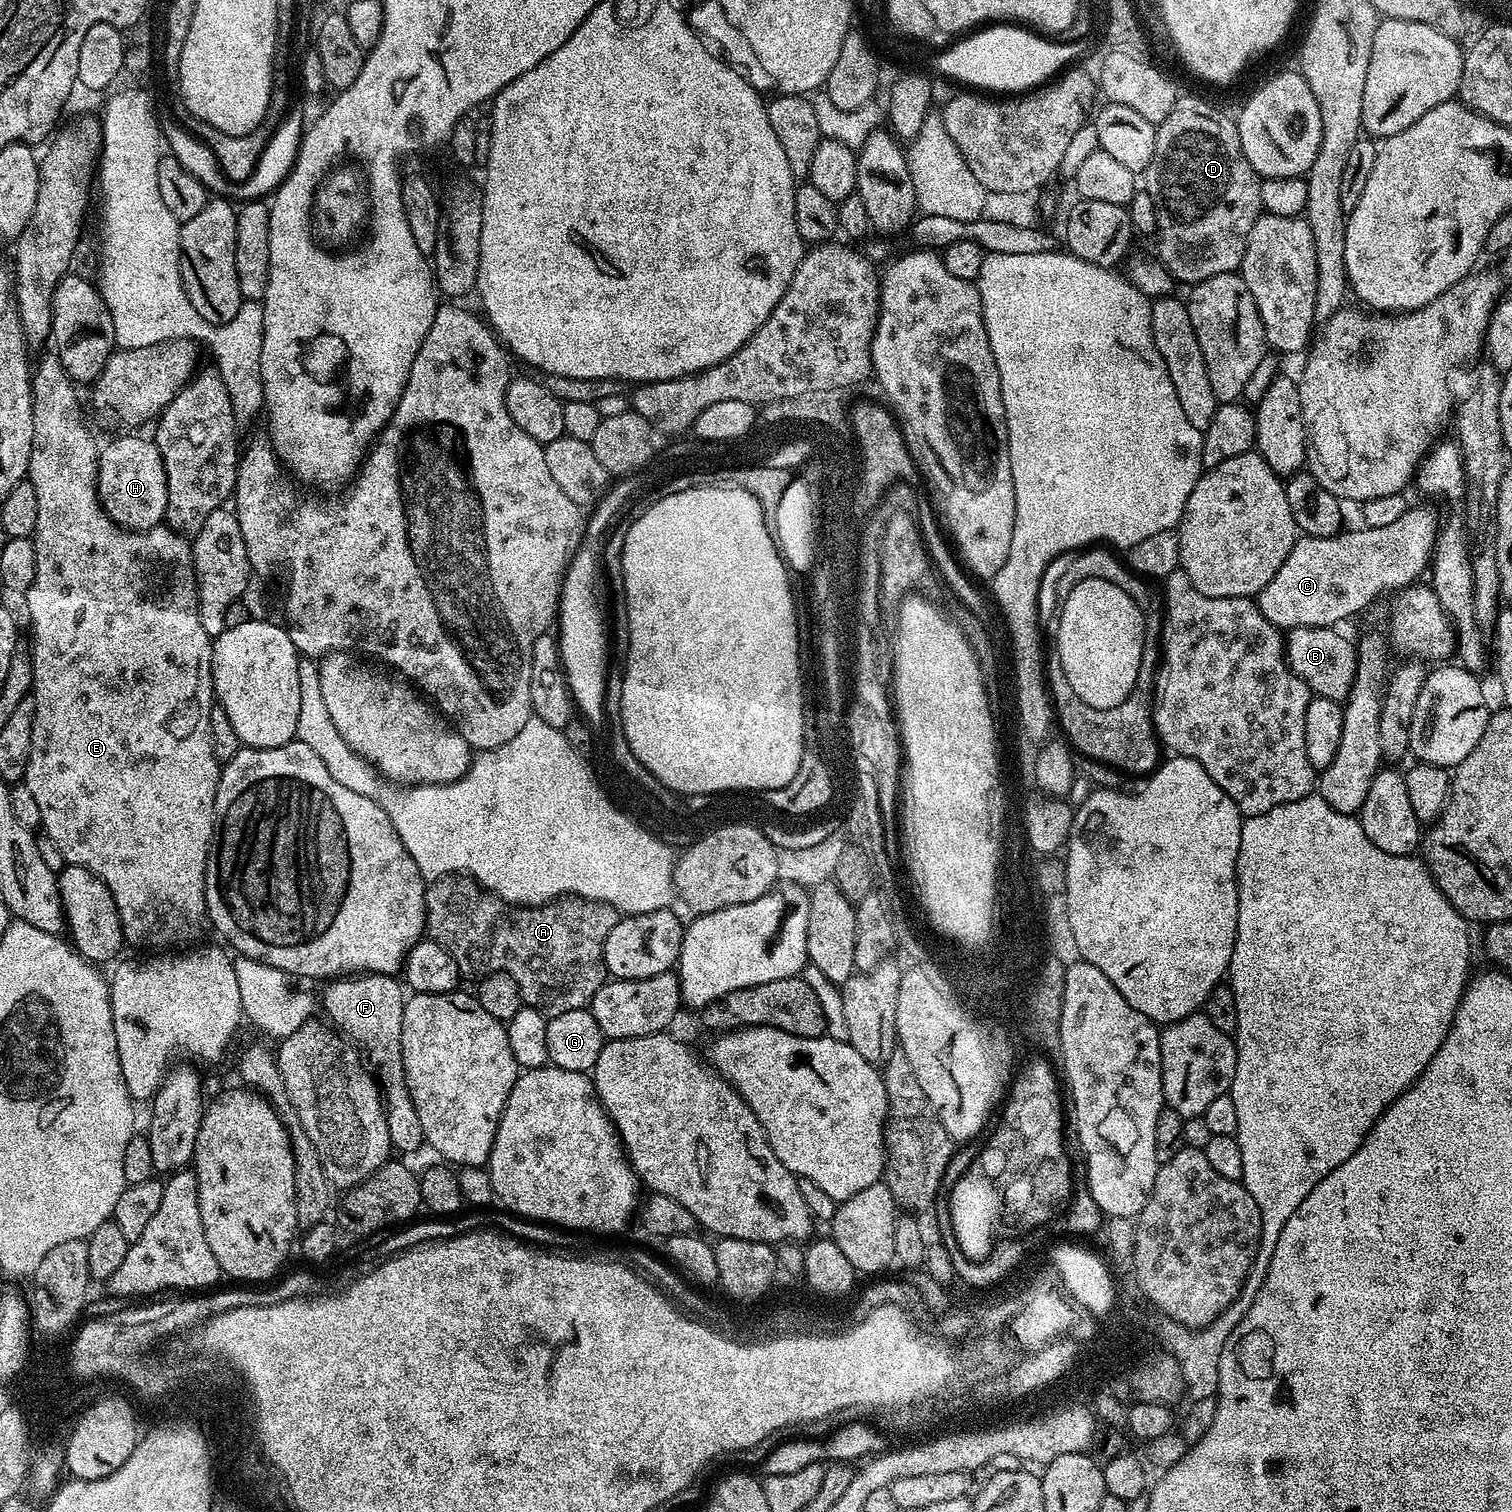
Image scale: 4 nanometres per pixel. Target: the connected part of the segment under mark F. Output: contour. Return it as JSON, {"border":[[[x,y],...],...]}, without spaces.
{"border":[[[381,972],[348,974],[343,978],[333,979],[329,983],[332,985],[324,992],[327,1023],[337,1033],[345,1037],[348,1035],[368,1055],[369,1065],[380,1064],[378,1083],[384,1098],[386,1122],[390,1126],[390,1142],[397,1153],[416,1152],[426,1144],[418,1110],[414,1110],[408,1084],[404,1081],[404,1059],[400,1053],[400,1039],[406,992],[402,984],[400,989],[399,983],[401,984],[401,981],[396,976],[384,976]]]}

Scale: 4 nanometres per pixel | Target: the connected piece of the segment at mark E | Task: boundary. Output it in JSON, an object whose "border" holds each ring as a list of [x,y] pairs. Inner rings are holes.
{"border":[[[59,355],[44,356],[40,361],[35,361],[32,368],[32,405],[34,406],[34,442],[32,443],[32,453],[30,454],[30,466],[26,479],[34,486],[34,494],[38,498],[38,526],[34,533],[34,543],[36,545],[36,557],[38,558],[38,570],[34,570],[34,582],[30,590],[26,593],[28,600],[28,620],[32,623],[32,690],[31,695],[36,699],[36,713],[34,714],[34,730],[30,738],[30,762],[26,766],[26,774],[22,783],[30,786],[30,791],[34,794],[34,799],[38,801],[40,813],[42,813],[42,822],[40,828],[43,835],[54,838],[54,843],[58,845],[58,850],[62,850],[62,858],[65,865],[73,864],[82,866],[90,870],[103,884],[110,890],[114,898],[114,906],[118,906],[118,914],[124,922],[124,939],[129,945],[133,944],[136,948],[152,948],[148,950],[180,950],[185,946],[195,945],[204,936],[204,931],[209,931],[210,921],[208,919],[208,907],[204,897],[204,875],[208,865],[208,851],[212,849],[212,838],[214,835],[214,825],[216,823],[216,791],[220,781],[221,761],[216,759],[216,751],[212,745],[212,727],[210,726],[210,714],[214,707],[214,693],[212,691],[212,641],[213,637],[206,634],[202,626],[202,618],[198,618],[198,590],[196,589],[196,567],[192,561],[192,546],[185,537],[178,535],[173,529],[167,526],[157,526],[146,530],[145,532],[131,532],[128,528],[120,528],[112,521],[106,513],[104,507],[100,505],[100,499],[96,493],[96,475],[98,474],[98,462],[100,461],[101,445],[96,444],[92,437],[90,429],[84,425],[84,420],[80,417],[80,400],[76,397],[77,385],[68,377],[66,370],[62,366]]]}

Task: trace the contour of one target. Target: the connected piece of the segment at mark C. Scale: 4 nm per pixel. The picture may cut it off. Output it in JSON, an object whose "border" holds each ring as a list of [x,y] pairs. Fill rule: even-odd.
{"border":[[[1420,504],[1417,508],[1416,505],[1408,507],[1402,518],[1397,518],[1387,526],[1357,526],[1353,532],[1342,530],[1337,536],[1326,538],[1301,535],[1294,542],[1286,562],[1282,562],[1278,574],[1274,574],[1274,578],[1270,578],[1270,582],[1266,582],[1266,586],[1255,597],[1256,607],[1271,624],[1281,630],[1300,626],[1340,626],[1343,620],[1370,607],[1383,592],[1392,594],[1417,583],[1423,577],[1420,575],[1423,572],[1425,575],[1426,569],[1431,565],[1432,553],[1436,551],[1436,537],[1439,536],[1441,527],[1442,520],[1436,517],[1435,510]]]}

